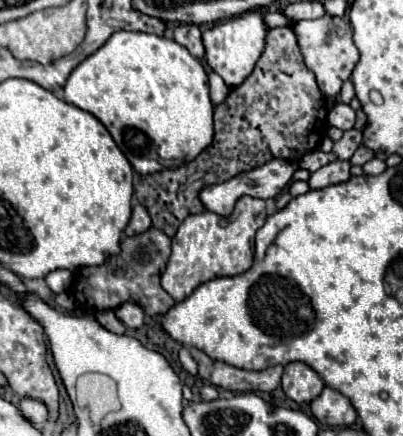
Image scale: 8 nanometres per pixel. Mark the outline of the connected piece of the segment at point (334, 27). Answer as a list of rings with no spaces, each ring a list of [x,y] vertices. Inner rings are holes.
[[[322,16],[316,20],[300,20],[292,26],[300,52],[304,56],[306,66],[314,72],[318,88],[326,100],[334,100],[340,94],[342,84],[350,78],[356,62],[358,62],[358,48],[350,36],[350,24],[344,18],[336,16]]]

